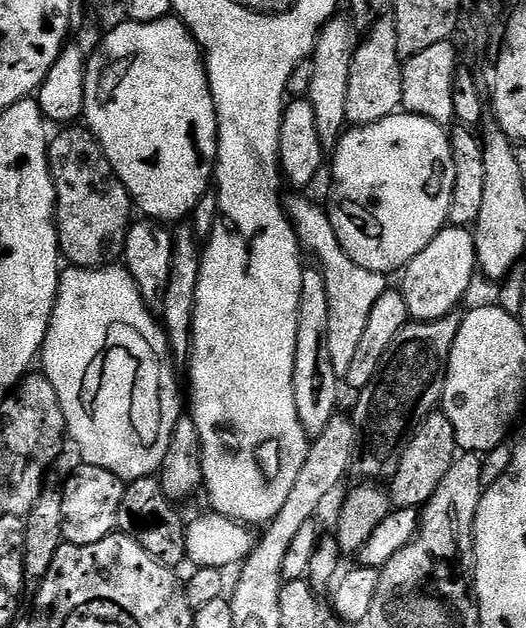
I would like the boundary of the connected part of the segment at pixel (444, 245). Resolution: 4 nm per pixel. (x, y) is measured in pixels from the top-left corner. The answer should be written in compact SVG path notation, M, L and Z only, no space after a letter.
M465 227L442 229L403 270L403 292L410 318L413 321L434 321L454 312L473 281L473 273L477 272L477 252L472 232Z

